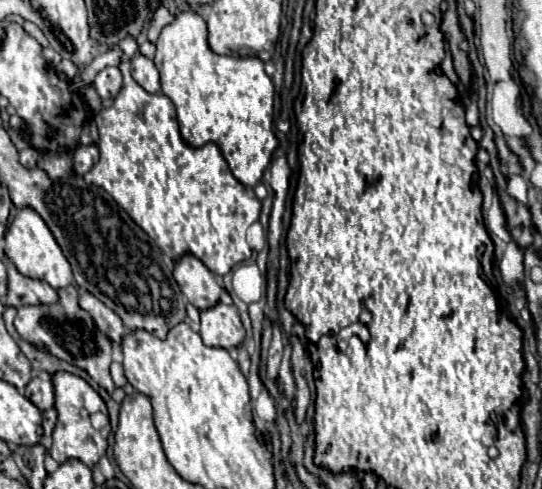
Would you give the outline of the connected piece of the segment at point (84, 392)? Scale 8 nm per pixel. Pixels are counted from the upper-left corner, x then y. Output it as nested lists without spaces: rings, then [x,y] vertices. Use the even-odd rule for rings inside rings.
[[[55,372],[51,376],[53,380],[53,390],[55,390],[55,410],[57,410],[57,424],[53,430],[53,446],[51,446],[51,456],[63,464],[69,458],[77,458],[85,462],[89,468],[97,464],[101,456],[105,456],[107,450],[107,436],[111,432],[109,426],[95,430],[89,422],[89,418],[83,416],[83,410],[93,414],[93,412],[105,412],[105,402],[103,398],[81,378],[71,372]]]

